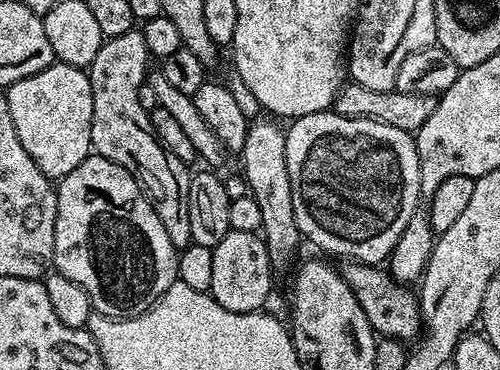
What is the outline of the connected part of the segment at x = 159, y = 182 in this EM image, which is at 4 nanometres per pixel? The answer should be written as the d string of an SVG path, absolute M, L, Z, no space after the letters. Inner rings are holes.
M132 30L119 37L104 39L101 50L97 50L97 58L93 58L89 69L93 90L91 146L94 155L109 158L109 162L117 162L117 166L131 172L131 177L137 181L140 188L146 192L148 200L154 204L166 232L169 233L169 242L173 242L177 250L182 250L193 242L189 226L189 182L192 173L187 172L188 161L177 158L177 154L167 151L167 147L155 137L151 113L144 110L139 101L139 91L145 86L149 76L147 60L149 61L149 53L142 31Z

